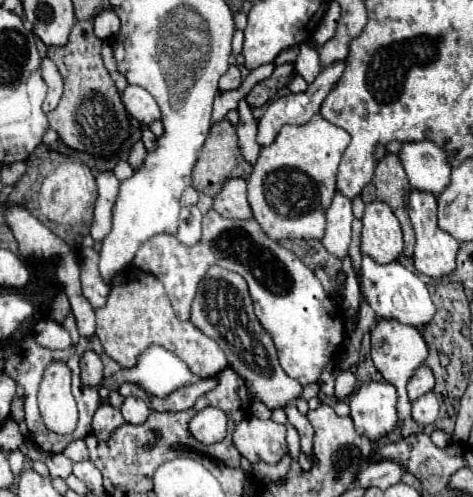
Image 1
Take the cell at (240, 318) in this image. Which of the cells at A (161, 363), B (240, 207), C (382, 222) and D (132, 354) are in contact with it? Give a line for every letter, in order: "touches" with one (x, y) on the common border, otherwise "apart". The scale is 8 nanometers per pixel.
A: apart
B: apart
C: apart
D: touches (213, 339)

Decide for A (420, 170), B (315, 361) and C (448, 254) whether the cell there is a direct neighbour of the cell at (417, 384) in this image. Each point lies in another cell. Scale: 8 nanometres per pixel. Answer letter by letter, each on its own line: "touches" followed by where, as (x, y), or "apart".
A: apart
B: apart
C: apart

